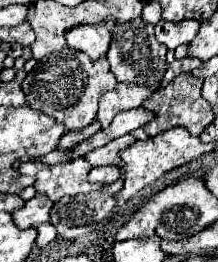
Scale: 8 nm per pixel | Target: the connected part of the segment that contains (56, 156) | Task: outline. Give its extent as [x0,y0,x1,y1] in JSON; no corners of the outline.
[35,150,73,164]

